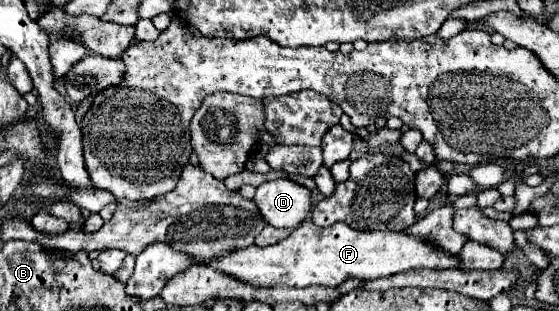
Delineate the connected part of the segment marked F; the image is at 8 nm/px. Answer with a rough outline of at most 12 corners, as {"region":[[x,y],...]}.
{"region":[[311,220],[209,266],[253,286],[341,286],[459,258],[407,232]]}

